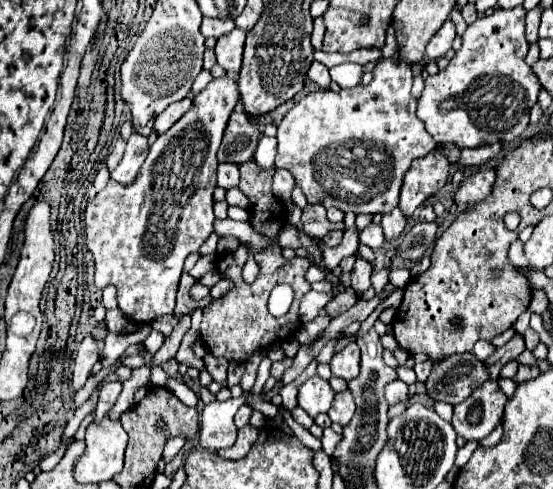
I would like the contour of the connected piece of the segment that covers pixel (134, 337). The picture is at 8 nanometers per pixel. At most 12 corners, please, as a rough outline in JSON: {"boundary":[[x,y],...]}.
{"boundary":[[145,324],[135,334],[105,336],[101,354],[103,366],[111,366],[129,346],[149,336],[151,326]]}

